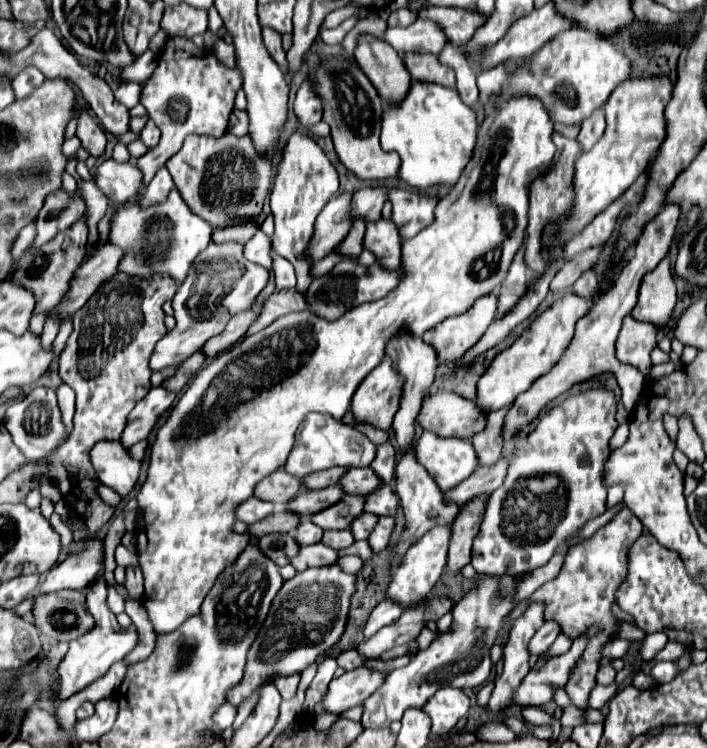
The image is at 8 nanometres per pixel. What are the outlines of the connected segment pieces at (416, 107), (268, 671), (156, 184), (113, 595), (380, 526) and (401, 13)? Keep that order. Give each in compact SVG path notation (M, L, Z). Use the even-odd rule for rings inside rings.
M412 80L406 96L398 104L386 104L380 144L386 152L398 152L398 176L410 186L420 190L428 190L434 184L454 186L472 158L478 128L474 116L474 110L460 100L454 88L418 84L418 80Z
M338 562L322 568L308 568L298 572L292 580L286 580L270 606L268 618L258 632L258 638L250 646L248 664L244 670L244 678L238 686L228 692L228 702L238 706L238 716L232 724L234 730L250 716L254 704L258 704L258 684L274 674L300 674L308 664L316 660L320 652L336 646L346 630L348 612L352 604L352 594L356 592L356 574L348 574L340 568ZM254 692L254 696L250 696ZM250 696L250 700L244 700Z
M165 166L160 168L154 176L154 180L150 182L150 198L142 198L138 202L140 208L148 208L150 204L160 204L162 200L166 200L166 196L170 194L170 190L174 188L174 182L168 174L168 170Z
M108 584L108 598L106 598L106 604L108 604L110 612L114 612L114 614L124 612L124 596L122 596L112 584Z
M382 516L378 518L378 524L374 528L374 532L370 532L368 536L368 544L372 546L372 552L382 552L390 540L390 532L394 528L394 518L388 518L388 516Z
M400 8L400 10L394 10L388 18L388 26L400 26L400 28L406 28L410 24L414 24L414 20L418 20L418 12L410 10L410 8Z

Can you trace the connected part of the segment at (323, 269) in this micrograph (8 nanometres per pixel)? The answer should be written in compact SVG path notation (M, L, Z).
M334 251L330 252L322 260L316 261L312 266L312 275L319 273L320 276L323 276L330 272L332 268L344 258Z

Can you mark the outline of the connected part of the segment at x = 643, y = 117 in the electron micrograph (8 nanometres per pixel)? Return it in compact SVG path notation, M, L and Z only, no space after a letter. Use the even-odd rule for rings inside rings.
M668 76L652 78L630 78L622 82L608 98L606 110L606 132L600 142L590 150L580 154L576 160L576 204L572 212L558 224L560 242L568 242L578 234L598 212L610 206L622 192L642 174L648 158L660 148L662 138L666 138L666 102L674 92L674 82Z

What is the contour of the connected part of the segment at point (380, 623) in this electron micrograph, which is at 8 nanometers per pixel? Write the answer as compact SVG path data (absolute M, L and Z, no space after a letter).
M382 600L382 602L372 610L372 614L370 614L370 618L368 618L368 624L366 624L366 628L364 628L364 638L368 640L368 638L374 636L374 632L378 632L380 628L396 622L396 620L400 618L400 614L402 614L402 608L400 608L398 604L390 602L390 600Z

